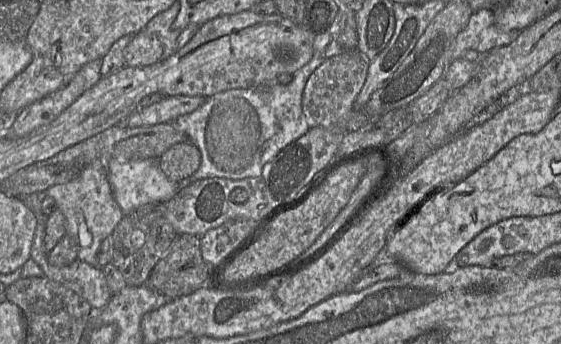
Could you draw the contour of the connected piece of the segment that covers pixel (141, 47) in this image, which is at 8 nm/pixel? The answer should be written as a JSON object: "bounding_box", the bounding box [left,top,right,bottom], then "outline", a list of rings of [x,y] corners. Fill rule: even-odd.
{"bounding_box":[124,30,163,67],"outline":[[[145,30],[133,35],[124,51],[125,64],[129,67],[145,67],[162,60],[163,45],[157,35]]]}

